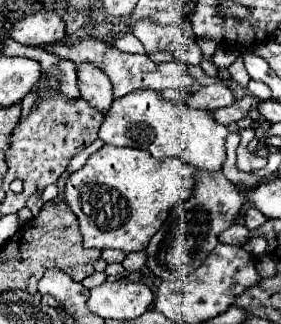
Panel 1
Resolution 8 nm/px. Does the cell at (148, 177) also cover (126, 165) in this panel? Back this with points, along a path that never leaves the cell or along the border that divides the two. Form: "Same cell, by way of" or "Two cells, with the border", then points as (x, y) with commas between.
Same cell, by way of (128, 169)

